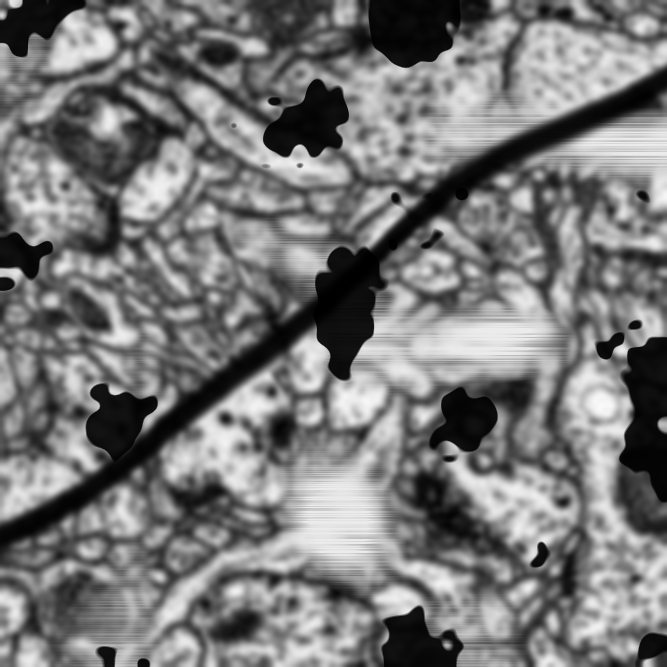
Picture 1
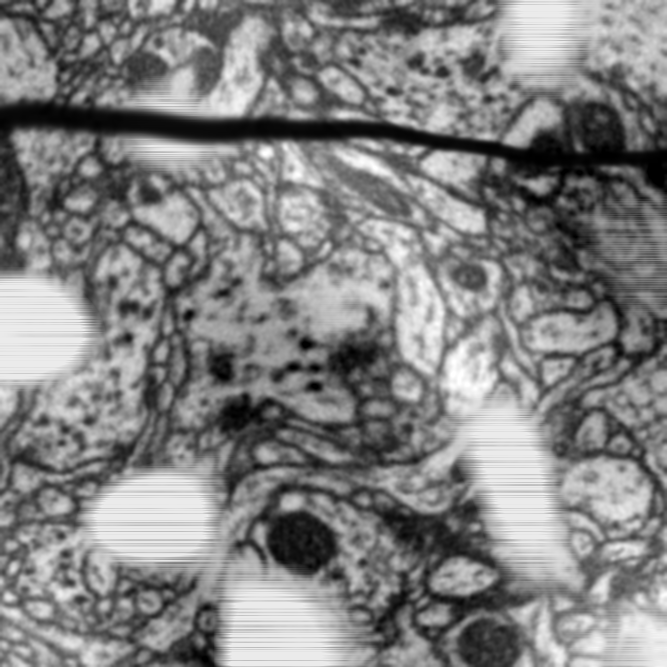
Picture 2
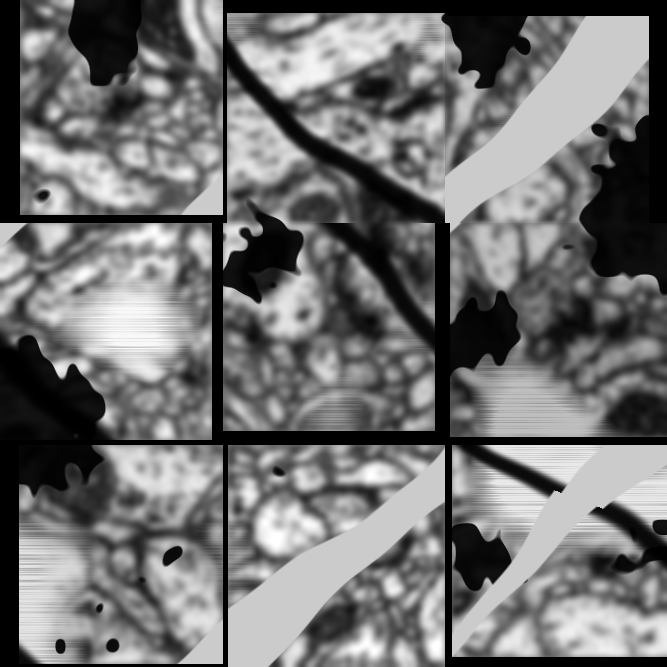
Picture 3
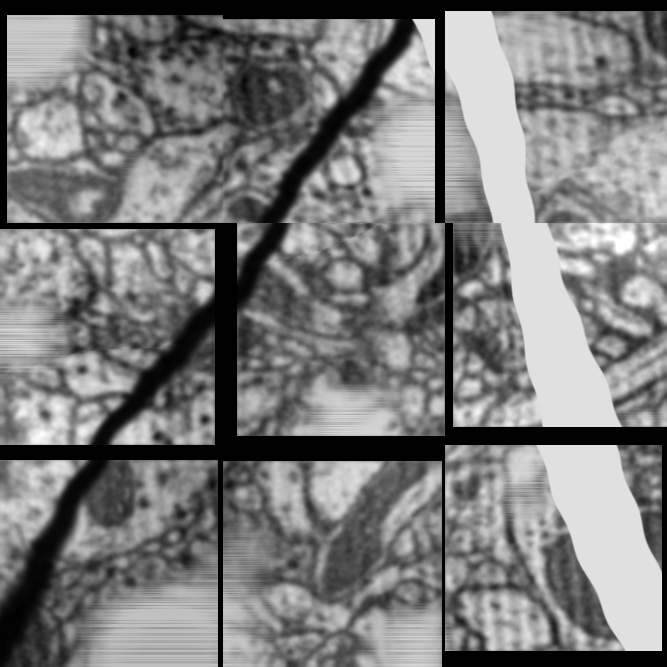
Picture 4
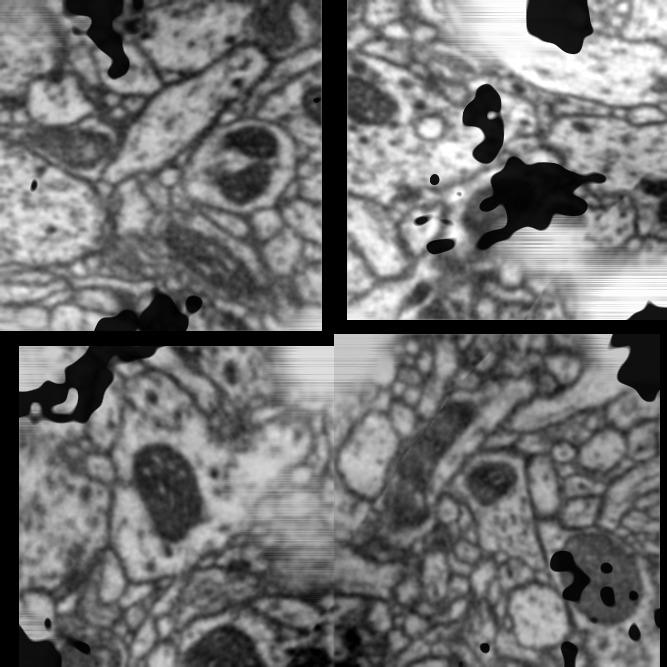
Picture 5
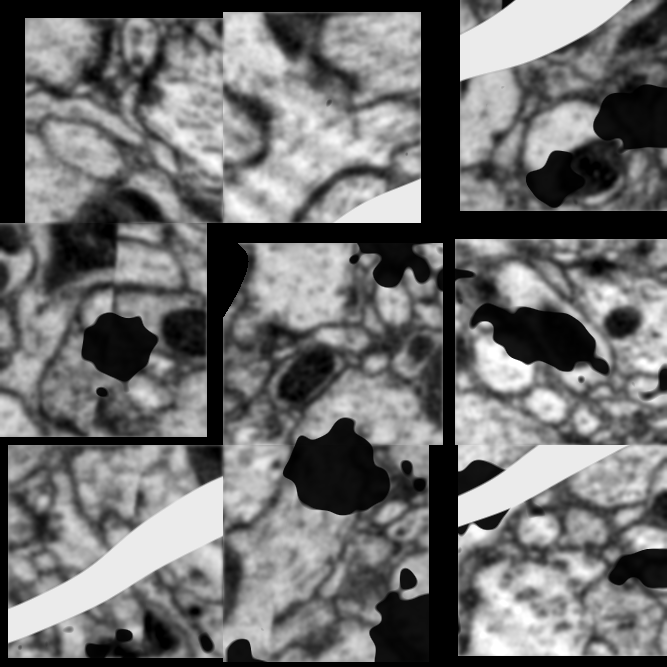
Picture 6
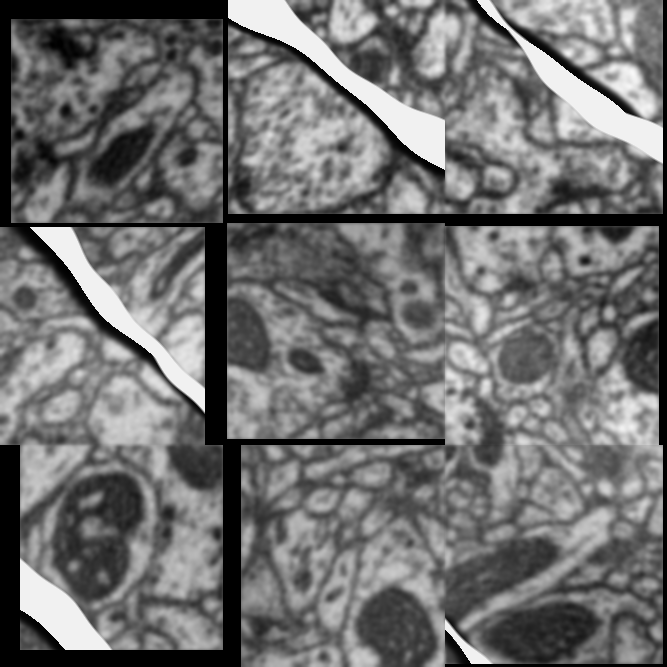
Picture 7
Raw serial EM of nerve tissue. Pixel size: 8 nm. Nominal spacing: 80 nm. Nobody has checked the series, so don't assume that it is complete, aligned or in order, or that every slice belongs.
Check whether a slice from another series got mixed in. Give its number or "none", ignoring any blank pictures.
6

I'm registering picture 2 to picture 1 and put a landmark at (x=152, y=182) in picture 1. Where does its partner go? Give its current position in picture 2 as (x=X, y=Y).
(x=218, y=108)

